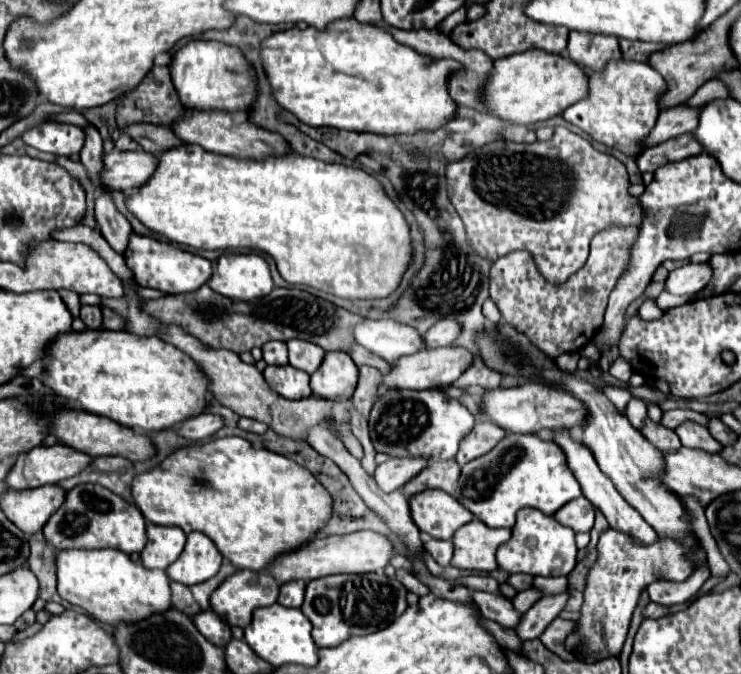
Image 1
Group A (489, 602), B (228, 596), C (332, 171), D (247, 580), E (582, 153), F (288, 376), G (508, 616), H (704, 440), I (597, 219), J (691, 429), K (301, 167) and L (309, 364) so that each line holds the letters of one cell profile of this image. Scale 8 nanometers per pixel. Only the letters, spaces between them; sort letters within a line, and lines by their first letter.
A G
B D
C K
E I
F
H J
L

